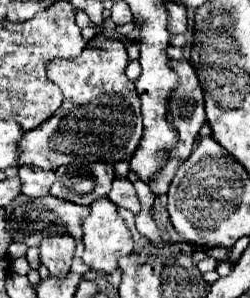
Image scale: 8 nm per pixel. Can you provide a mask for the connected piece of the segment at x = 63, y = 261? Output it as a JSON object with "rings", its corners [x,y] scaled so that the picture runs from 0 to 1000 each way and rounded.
{"rings":[[[212,789],[164,809],[156,822],[164,883],[196,903],[204,930],[252,936],[276,916],[292,836],[300,836],[300,802],[284,789]]]}

